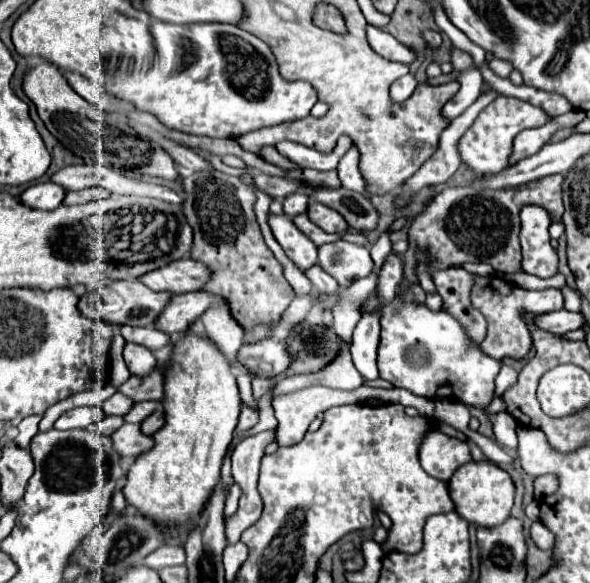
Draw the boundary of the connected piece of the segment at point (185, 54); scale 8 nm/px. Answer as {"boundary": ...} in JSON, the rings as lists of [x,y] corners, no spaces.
{"boundary":[[[152,21],[150,31],[158,49],[158,65],[146,73],[124,73],[112,77],[108,91],[120,99],[130,101],[136,109],[156,115],[158,121],[170,129],[228,139],[266,125],[304,119],[318,101],[316,89],[310,83],[288,83],[282,79],[270,47],[240,27],[222,23],[174,25]]]}

